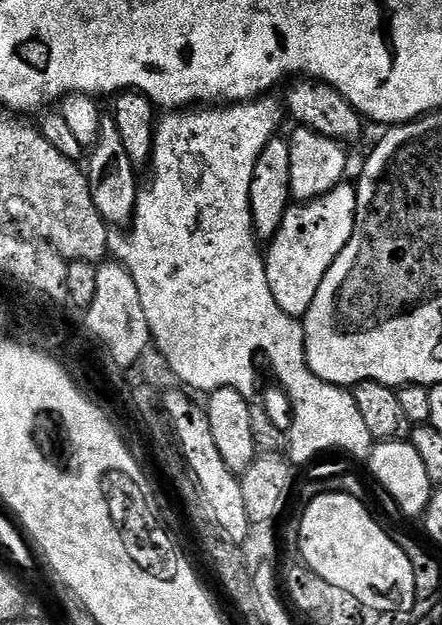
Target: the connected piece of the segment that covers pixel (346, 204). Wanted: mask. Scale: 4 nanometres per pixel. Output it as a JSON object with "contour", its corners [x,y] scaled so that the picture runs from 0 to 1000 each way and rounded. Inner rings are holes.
{"contour":[[[794,291],[767,293],[747,309],[697,325],[654,330],[633,370],[604,390],[597,416],[611,469],[620,469],[620,482],[629,482],[647,502],[686,507],[695,501],[719,469],[719,456],[729,456],[729,443],[747,437],[747,424],[783,398],[803,365],[805,302]]]}

